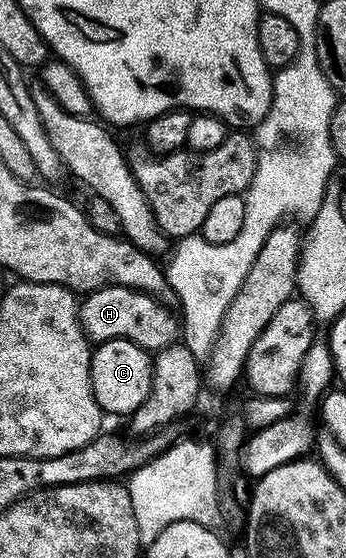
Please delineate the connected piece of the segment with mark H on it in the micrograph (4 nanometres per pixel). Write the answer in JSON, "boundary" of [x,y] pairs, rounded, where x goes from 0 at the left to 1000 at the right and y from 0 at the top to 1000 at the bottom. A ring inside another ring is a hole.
{"boundary":[[[312,511],[254,527],[231,541],[234,584],[260,613],[289,615],[321,608],[367,608],[402,622],[457,629],[497,620],[517,604],[517,575],[445,527],[410,525],[353,511]]]}

